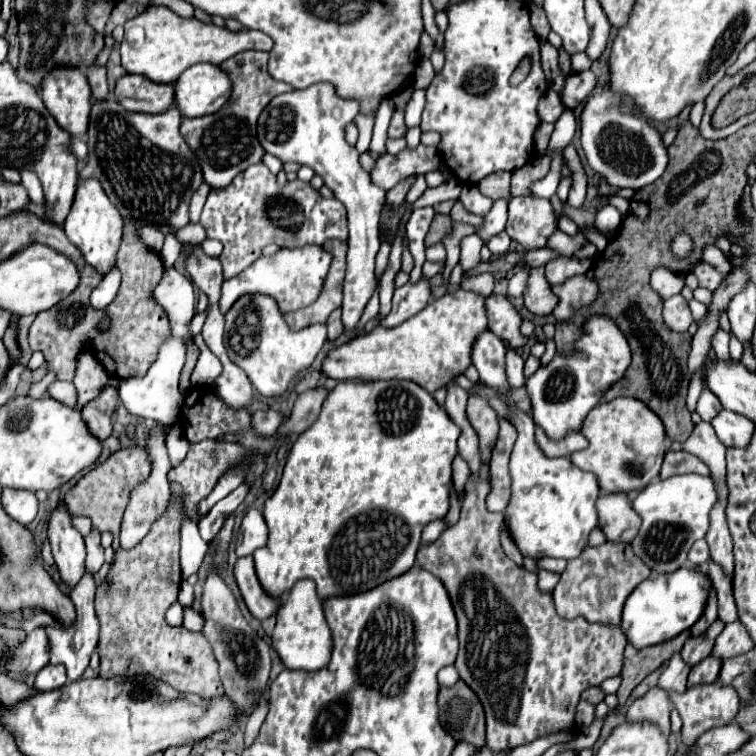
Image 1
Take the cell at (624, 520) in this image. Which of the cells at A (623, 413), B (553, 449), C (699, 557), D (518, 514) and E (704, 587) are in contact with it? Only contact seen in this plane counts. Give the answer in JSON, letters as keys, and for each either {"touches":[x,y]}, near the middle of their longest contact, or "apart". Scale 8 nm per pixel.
{"A":{"touches":[613,493]},"B":"apart","C":"apart","D":{"touches":[596,509]},"E":"apart"}

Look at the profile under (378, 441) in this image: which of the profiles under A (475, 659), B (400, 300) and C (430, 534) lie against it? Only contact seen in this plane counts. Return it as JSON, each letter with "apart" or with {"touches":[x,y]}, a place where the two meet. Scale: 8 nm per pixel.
{"A":{"touches":[456,425]},"B":"apart","C":{"touches":[426,524]}}

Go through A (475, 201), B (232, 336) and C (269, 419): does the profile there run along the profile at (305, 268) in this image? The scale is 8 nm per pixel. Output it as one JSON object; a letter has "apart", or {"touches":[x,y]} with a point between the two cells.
{"A":"apart","B":{"touches":[256,294]},"C":"apart"}

